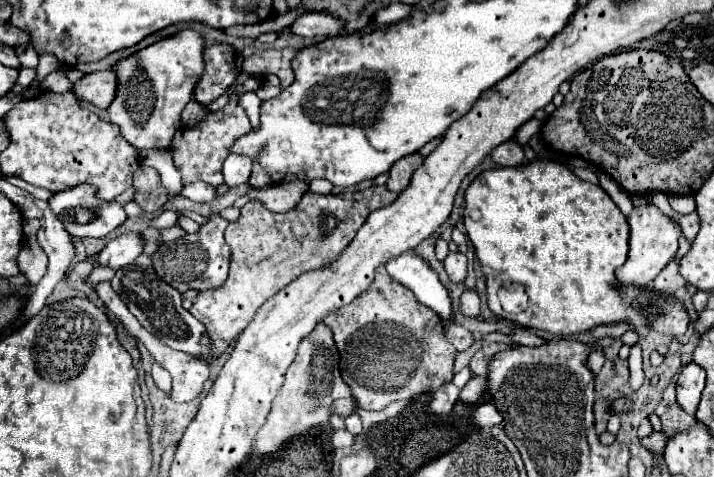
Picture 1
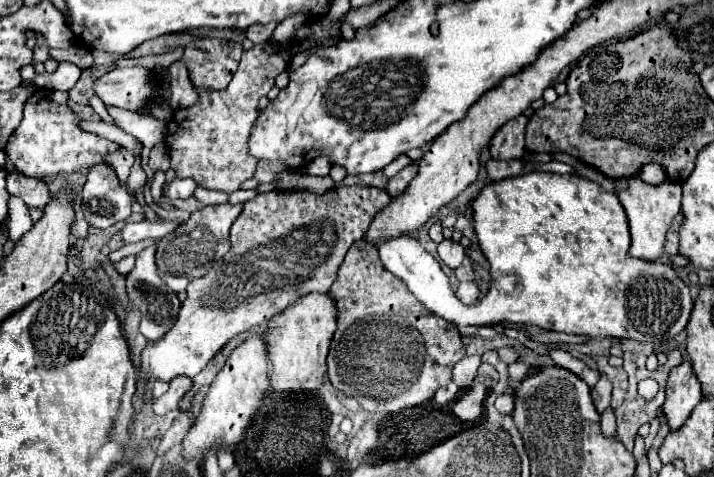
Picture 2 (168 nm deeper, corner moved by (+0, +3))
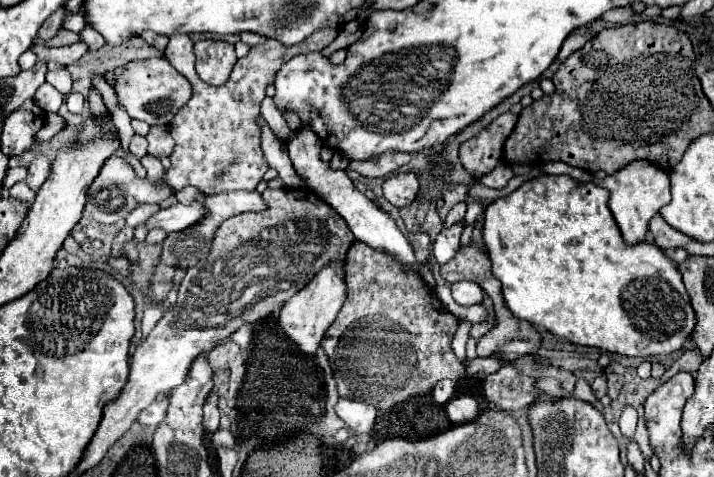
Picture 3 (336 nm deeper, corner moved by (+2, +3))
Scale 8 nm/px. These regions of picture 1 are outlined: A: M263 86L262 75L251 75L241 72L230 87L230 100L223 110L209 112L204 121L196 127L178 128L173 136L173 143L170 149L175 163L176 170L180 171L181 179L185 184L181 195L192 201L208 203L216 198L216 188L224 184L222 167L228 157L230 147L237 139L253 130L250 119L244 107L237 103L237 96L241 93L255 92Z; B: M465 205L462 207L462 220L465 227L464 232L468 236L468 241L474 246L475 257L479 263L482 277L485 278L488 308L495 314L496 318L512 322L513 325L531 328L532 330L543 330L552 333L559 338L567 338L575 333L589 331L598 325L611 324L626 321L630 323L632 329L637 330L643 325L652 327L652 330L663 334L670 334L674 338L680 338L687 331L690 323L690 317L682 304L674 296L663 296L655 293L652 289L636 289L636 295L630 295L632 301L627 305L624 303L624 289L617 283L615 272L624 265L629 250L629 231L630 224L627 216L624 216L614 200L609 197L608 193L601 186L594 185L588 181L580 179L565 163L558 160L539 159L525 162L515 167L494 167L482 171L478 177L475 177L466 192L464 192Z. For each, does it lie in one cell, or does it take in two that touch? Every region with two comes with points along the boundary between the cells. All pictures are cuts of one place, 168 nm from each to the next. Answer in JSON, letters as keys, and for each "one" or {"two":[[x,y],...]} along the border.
{"A":{"two":[[185,185],[190,182],[203,180],[216,187]]},"B":"one"}

